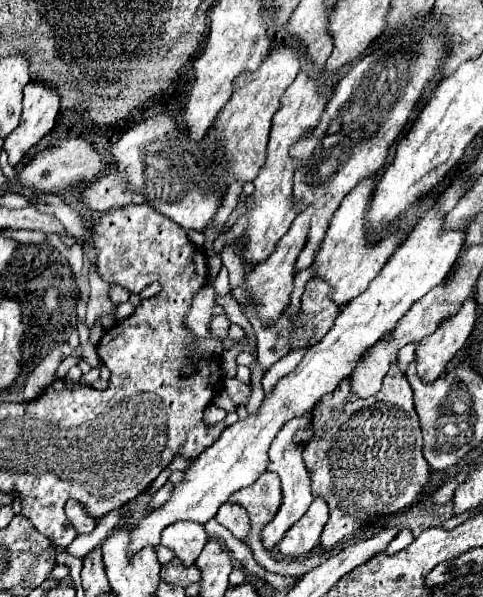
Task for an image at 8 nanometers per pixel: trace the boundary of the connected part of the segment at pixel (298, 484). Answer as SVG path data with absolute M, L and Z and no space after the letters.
M302 416L302 418L294 418L290 422L284 424L284 428L276 434L276 438L272 440L270 444L270 450L268 450L268 468L270 472L276 472L280 482L282 482L282 506L278 510L278 514L274 516L274 520L262 530L262 544L264 544L264 550L272 550L282 538L284 538L284 532L288 532L288 528L292 528L292 524L296 524L304 512L308 510L308 506L312 504L312 492L310 492L310 474L306 470L306 464L302 460L302 452L304 448L300 444L294 444L292 436L296 430L302 430L310 424L310 416Z

